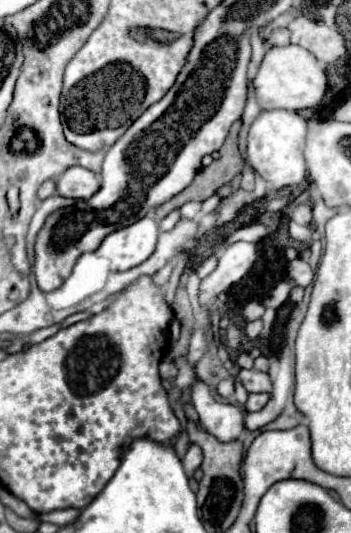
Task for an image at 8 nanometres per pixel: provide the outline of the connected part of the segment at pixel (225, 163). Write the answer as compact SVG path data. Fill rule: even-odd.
M235 121L235 125L231 127L223 147L219 149L221 157L217 161L213 161L209 167L203 167L195 179L191 181L191 185L187 189L183 189L179 195L175 195L173 199L169 199L167 203L163 203L157 209L157 215L163 219L167 213L171 213L175 207L181 207L183 203L195 199L195 201L205 201L207 197L211 197L221 185L231 183L241 171L243 171L243 161L237 149L237 133L239 133L241 121Z

